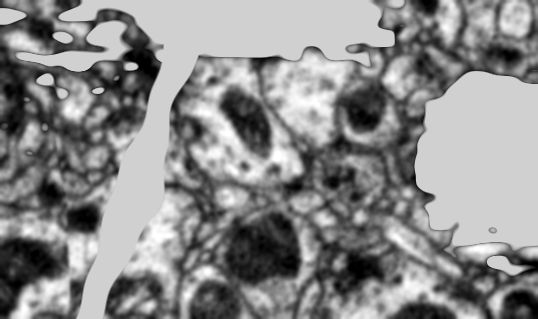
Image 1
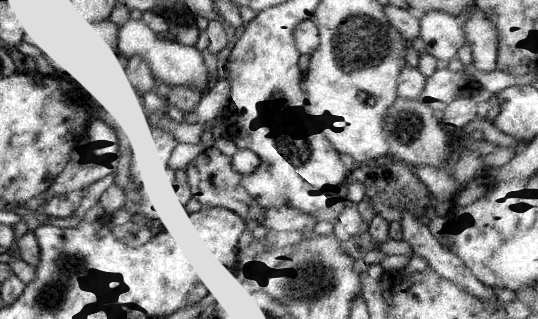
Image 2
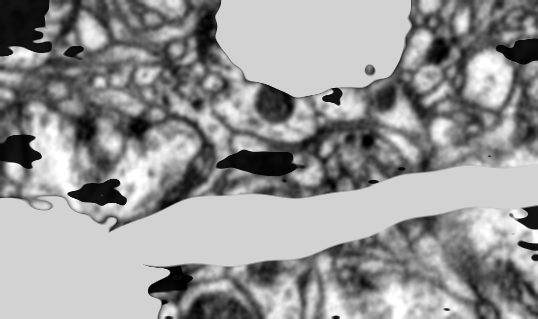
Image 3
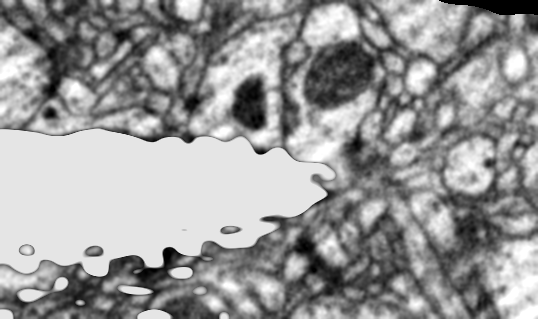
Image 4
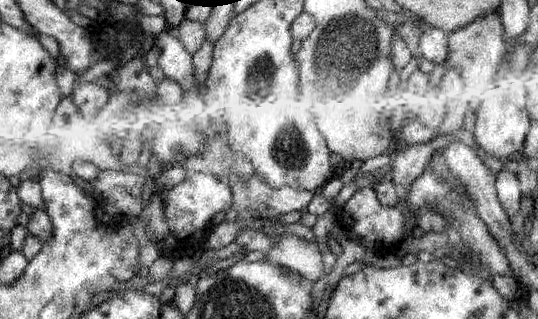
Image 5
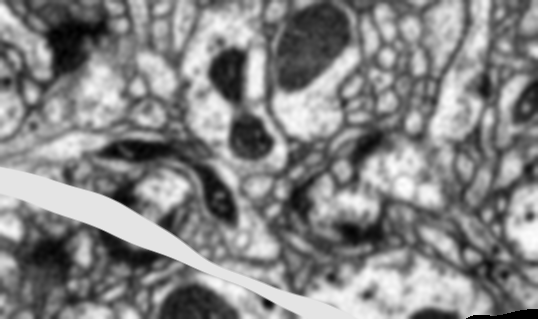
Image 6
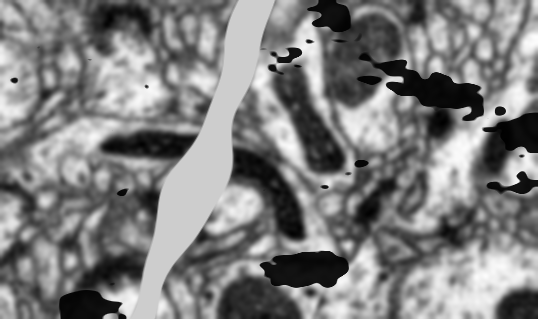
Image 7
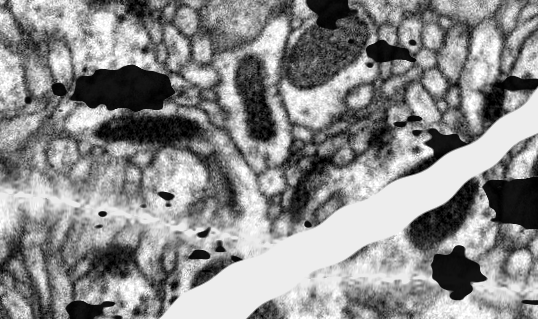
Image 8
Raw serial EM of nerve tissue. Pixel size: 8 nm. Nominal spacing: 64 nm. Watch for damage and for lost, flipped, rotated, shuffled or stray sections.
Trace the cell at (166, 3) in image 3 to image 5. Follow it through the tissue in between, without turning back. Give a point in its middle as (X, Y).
(176, 62)

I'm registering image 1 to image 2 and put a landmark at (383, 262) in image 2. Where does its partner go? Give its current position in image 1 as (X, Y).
(350, 248)

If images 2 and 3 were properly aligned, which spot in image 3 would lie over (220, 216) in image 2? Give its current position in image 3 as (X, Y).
(180, 130)

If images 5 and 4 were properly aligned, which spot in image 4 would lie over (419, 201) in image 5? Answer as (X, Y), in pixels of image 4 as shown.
(379, 239)

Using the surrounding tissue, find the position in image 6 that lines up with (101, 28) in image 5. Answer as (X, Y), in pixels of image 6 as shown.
(65, 35)

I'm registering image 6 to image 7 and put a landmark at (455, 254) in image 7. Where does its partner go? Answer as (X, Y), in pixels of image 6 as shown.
(366, 271)

